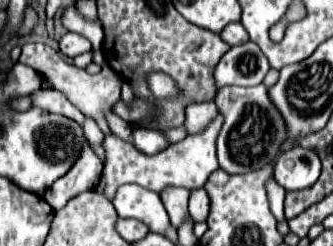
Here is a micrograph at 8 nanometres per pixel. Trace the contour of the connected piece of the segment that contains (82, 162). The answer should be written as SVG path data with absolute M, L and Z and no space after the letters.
M89 144L83 146L77 162L71 166L71 170L61 176L47 192L45 192L45 200L49 202L49 206L65 206L73 196L85 192L85 190L93 190L99 184L99 176L103 170L103 162L99 160L99 156L93 152L93 148Z

